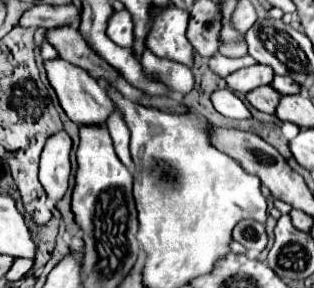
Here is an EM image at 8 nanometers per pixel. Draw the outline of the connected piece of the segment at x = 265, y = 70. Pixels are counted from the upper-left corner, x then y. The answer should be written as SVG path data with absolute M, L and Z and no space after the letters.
M253 65L253 67L245 67L245 69L239 69L231 75L225 77L229 89L237 91L237 93L249 93L261 85L267 85L271 83L273 79L273 69L267 67L267 65Z

